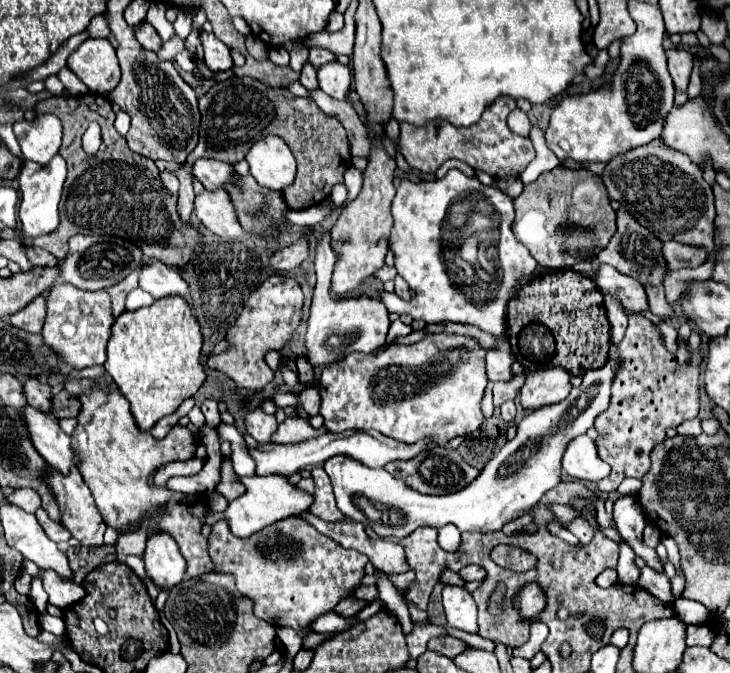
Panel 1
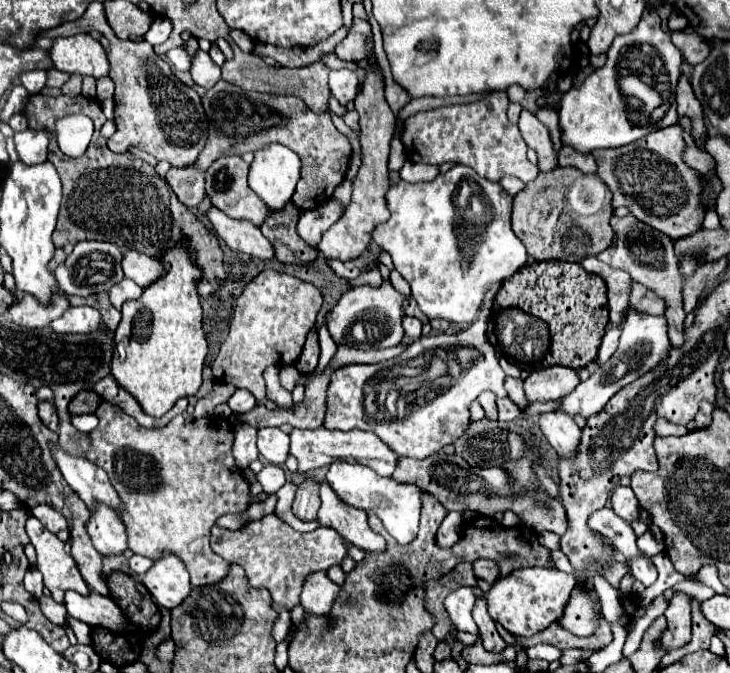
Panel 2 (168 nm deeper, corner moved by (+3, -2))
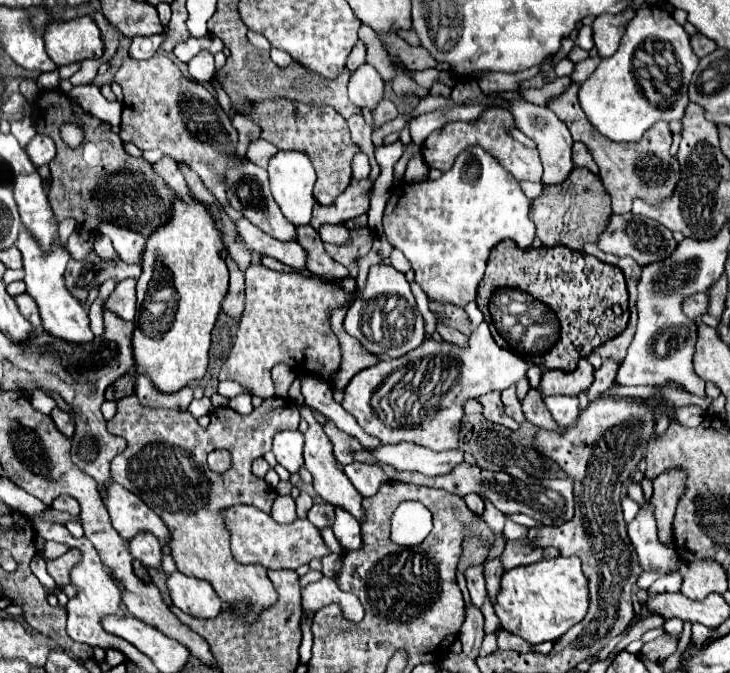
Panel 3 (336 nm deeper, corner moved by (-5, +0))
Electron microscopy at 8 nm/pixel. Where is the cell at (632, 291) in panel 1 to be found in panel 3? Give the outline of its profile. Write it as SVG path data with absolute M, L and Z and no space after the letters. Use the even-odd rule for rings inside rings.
M697 292L697 294L689 296L689 298L685 298L683 304L681 304L683 314L689 316L689 318L705 314L705 308L707 308L707 294L705 292Z

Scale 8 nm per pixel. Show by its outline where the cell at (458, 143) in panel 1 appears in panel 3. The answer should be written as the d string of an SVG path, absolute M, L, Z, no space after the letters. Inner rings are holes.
M487 108L479 114L477 120L473 122L449 122L445 124L443 128L431 132L427 136L427 140L423 142L421 146L421 154L425 158L425 164L429 168L439 168L443 172L447 172L455 158L471 148L471 146L481 146L485 152L493 154L493 158L507 170L515 176L515 180L531 180L531 182L541 182L541 176L543 176L543 166L541 166L541 160L539 160L539 154L537 150L531 150L527 146L523 146L521 142L517 142L513 136L511 136L511 128L515 126L515 120L513 116L503 110L503 108Z

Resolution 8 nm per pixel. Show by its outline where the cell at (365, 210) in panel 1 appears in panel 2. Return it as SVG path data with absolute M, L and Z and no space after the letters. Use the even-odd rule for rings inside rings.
M367 72L367 78L363 82L363 88L359 96L355 98L355 110L359 112L361 120L361 150L363 150L363 164L353 180L353 196L349 206L345 208L343 216L337 224L333 224L319 242L319 252L323 252L325 258L335 260L353 260L361 252L367 250L367 244L371 242L373 228L377 224L383 224L389 218L389 210L385 204L385 194L389 190L389 170L387 170L387 158L389 158L389 142L393 138L395 130L395 116L385 100L385 84L379 72Z

